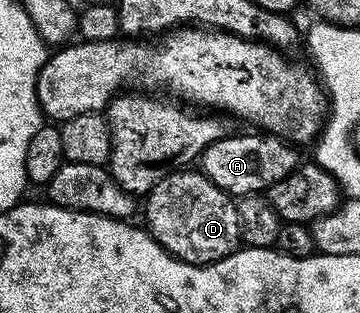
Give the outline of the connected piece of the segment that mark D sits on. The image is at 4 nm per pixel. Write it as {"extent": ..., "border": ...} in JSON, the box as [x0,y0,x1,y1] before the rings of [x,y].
{"extent":[142,170,241,264],"border":[[[192,170],[168,172],[146,193],[142,204],[143,223],[148,235],[154,237],[176,260],[187,264],[213,264],[241,247],[236,200],[214,186],[203,172],[188,171]]]}

